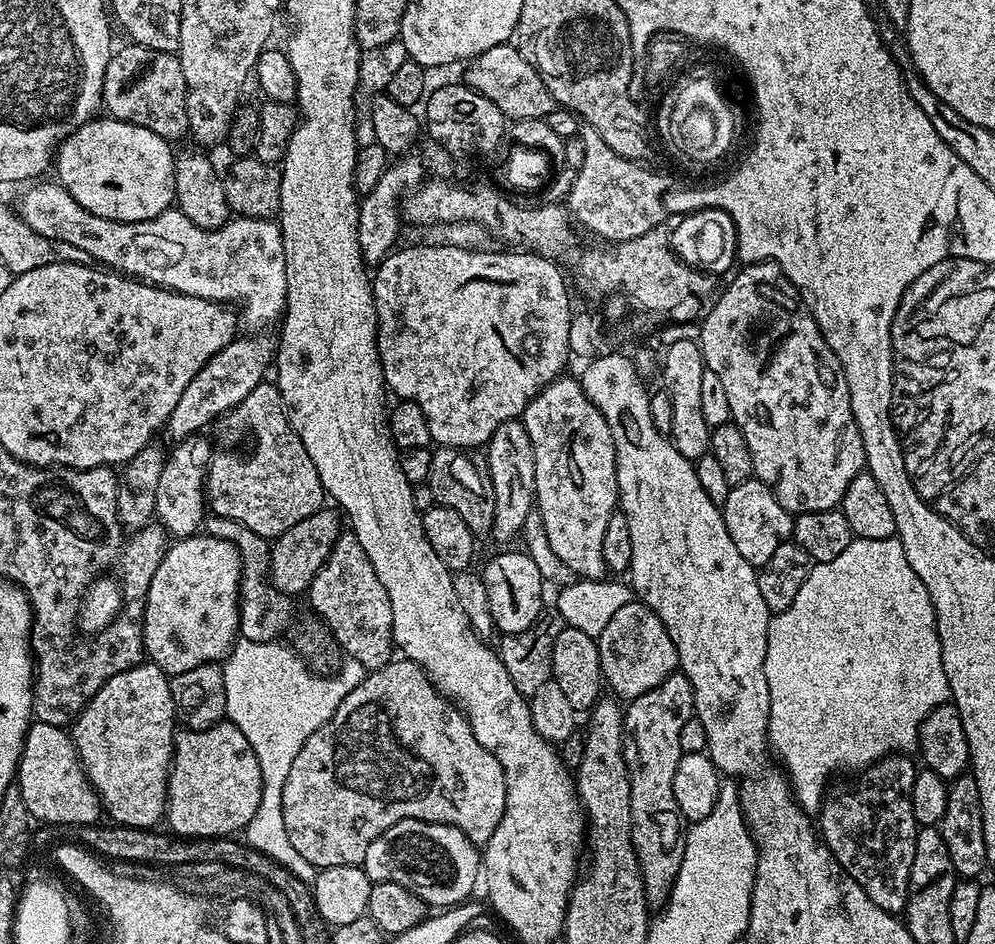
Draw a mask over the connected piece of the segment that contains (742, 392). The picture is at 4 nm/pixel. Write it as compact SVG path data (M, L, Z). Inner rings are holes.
M771 262L748 264L729 282L728 289L724 293L722 292L715 297L712 307L708 309L699 325L701 328L698 343L700 353L704 356L705 368L714 370L714 374L718 374L723 388L726 389L727 396L730 397L732 420L742 430L742 434L746 438L746 446L750 446L750 458L752 459L755 479L763 482L776 495L780 505L793 514L821 512L822 510L836 508L840 501L844 499L850 482L854 482L854 478L859 472L865 471L866 465L862 434L858 430L858 422L854 418L854 410L850 406L850 390L846 386L844 371L834 354L834 350L830 350L818 322L804 305L804 301L801 300L800 293L797 292L795 286L784 277L784 271L778 265Z

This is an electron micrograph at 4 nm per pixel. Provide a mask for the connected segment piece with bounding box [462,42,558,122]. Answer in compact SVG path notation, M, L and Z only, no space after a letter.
M515 43L490 46L490 50L467 61L465 68L468 69L462 76L463 83L478 94L490 98L490 102L494 102L494 106L498 106L498 110L502 110L502 114L509 121L515 122L526 118L543 120L558 108L546 82L542 82L538 70L534 70L534 66L526 62L526 58Z

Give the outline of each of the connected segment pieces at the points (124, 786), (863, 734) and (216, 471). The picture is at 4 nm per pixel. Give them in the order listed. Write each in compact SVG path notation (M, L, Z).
M141 662L135 664L130 670L122 670L122 674L114 674L114 678L110 678L110 682L102 685L98 691L92 696L92 699L85 704L84 708L78 713L74 720L74 739L76 743L77 754L80 757L80 765L84 768L85 774L88 776L92 788L100 797L103 811L106 813L107 819L113 824L125 824L131 828L151 828L155 829L156 824L165 819L166 809L168 806L168 771L172 769L172 754L174 751L174 741L178 735L178 717L176 715L176 703L172 697L170 690L169 675L160 667L151 662Z
M854 538L850 546L846 546L846 550L838 554L838 558L821 564L813 563L808 569L806 582L802 582L802 590L798 590L798 594L794 597L794 602L790 602L790 606L786 606L784 612L775 613L769 619L764 669L766 686L770 686L768 742L775 759L782 765L788 782L792 785L796 801L809 814L819 813L826 796L824 787L836 771L848 772L851 768L863 770L886 756L915 753L920 742L922 722L930 714L930 710L934 710L940 704L947 704L950 700L946 670L942 670L942 646L936 629L936 611L926 586L922 586L922 578L918 578L918 574L914 574L914 566L906 562L906 550L896 538L890 540Z
M261 382L254 386L254 390L250 390L250 394L242 398L240 405L227 413L227 420L230 427L237 428L240 432L247 428L252 431L252 453L244 457L236 452L213 451L212 461L208 464L208 476L204 480L204 495L211 515L242 522L242 526L250 526L254 534L275 538L290 530L290 526L302 522L302 518L310 518L310 514L325 507L326 493L322 478L318 478L318 466L314 466L310 454L306 454L306 446L302 446L302 438L294 430L282 394L275 383Z

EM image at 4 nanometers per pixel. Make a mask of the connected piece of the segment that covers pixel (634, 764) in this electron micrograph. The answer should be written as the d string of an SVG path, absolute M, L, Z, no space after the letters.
M673 674L666 678L666 682L654 686L654 690L631 701L624 713L624 761L630 778L632 849L636 851L640 863L644 894L652 906L663 905L668 899L668 892L672 889L672 883L678 874L678 866L682 866L686 824L674 798L674 770L678 770L678 762L682 755L678 746L678 734L682 734L682 726L686 726L686 722L693 719L695 706L694 694L688 679L682 674Z

